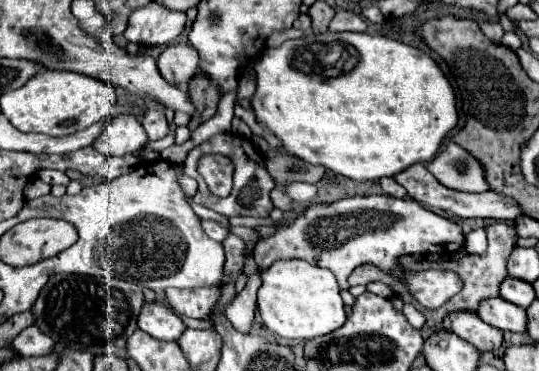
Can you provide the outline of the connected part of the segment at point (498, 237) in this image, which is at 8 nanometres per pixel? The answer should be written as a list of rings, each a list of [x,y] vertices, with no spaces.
[[[497,222],[497,224],[489,224],[485,226],[485,232],[487,232],[487,250],[485,254],[467,254],[463,256],[461,260],[443,260],[443,262],[427,262],[423,260],[419,270],[427,270],[427,268],[443,268],[443,270],[455,270],[461,280],[463,280],[463,290],[459,294],[455,294],[451,300],[447,300],[439,310],[425,310],[421,306],[417,306],[417,310],[427,318],[425,324],[427,326],[437,326],[443,322],[443,318],[451,312],[463,312],[463,310],[469,310],[469,312],[477,312],[479,304],[487,298],[495,298],[499,296],[499,286],[501,282],[507,278],[507,258],[511,254],[511,250],[515,248],[515,242],[517,242],[517,230],[513,224],[505,224],[505,222]]]

